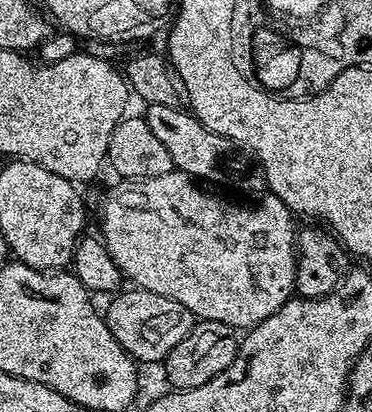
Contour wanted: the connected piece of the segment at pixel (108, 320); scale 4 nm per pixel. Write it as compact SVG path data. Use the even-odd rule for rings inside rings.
M144 290L122 291L114 295L113 300L103 308L105 325L111 330L115 342L124 352L128 352L134 361L145 364L160 365L165 356L192 330L195 317L187 306L175 302L171 298L163 298L163 294L155 294Z

